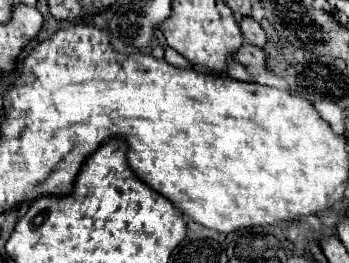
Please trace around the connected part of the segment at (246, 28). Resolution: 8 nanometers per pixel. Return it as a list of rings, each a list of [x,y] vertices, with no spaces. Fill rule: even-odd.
[[[243,16],[239,26],[241,26],[241,32],[249,44],[259,46],[259,48],[265,46],[265,32],[257,20],[253,20],[251,16]]]

